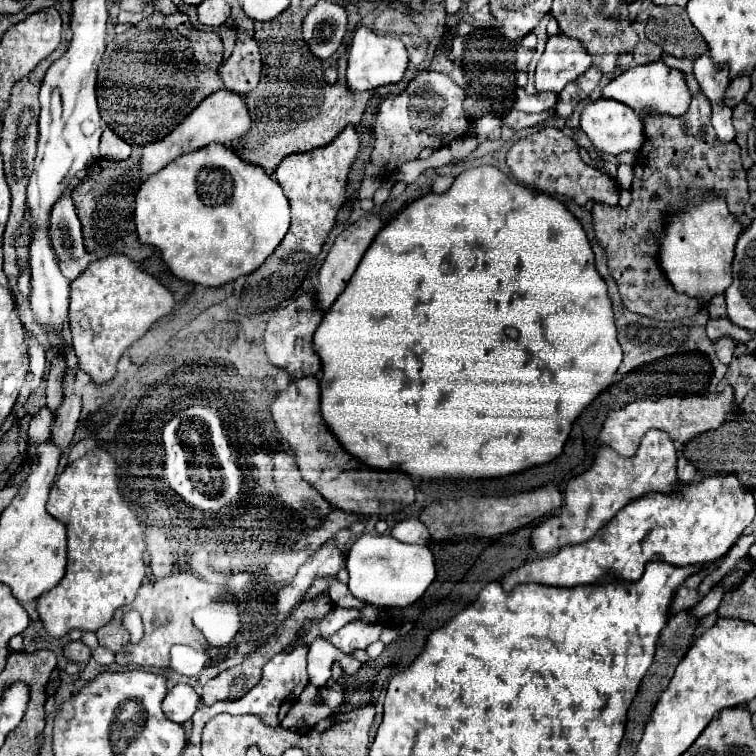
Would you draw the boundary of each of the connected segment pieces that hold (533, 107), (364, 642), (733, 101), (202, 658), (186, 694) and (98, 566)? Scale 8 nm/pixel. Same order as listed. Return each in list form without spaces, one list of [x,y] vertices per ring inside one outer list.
[[[517,91],[517,99],[515,99],[515,109],[517,111],[525,111],[525,113],[541,113],[549,107],[553,107],[557,103],[557,93],[537,93],[537,95],[527,95],[525,91]]]
[[[351,621],[343,629],[339,629],[333,637],[329,637],[329,643],[343,649],[343,653],[353,653],[355,649],[365,649],[367,645],[375,643],[385,627],[387,627],[385,621],[381,621],[379,625],[365,625],[361,621]]]
[[[741,75],[741,77],[735,77],[731,87],[727,89],[727,99],[725,99],[725,105],[729,107],[735,107],[739,105],[741,101],[745,101],[745,95],[749,93],[749,87],[751,87],[751,79]]]
[[[174,645],[170,652],[170,668],[183,675],[198,675],[209,661],[208,655],[188,646]]]
[[[177,683],[163,699],[163,711],[175,723],[185,723],[199,707],[199,695],[191,685]]]
[[[95,447],[85,457],[69,463],[51,487],[47,511],[67,525],[67,571],[65,577],[45,597],[37,599],[37,611],[51,637],[63,637],[71,629],[97,631],[113,619],[115,609],[131,603],[145,577],[145,533],[131,507],[123,501],[117,487],[117,461],[103,449]]]

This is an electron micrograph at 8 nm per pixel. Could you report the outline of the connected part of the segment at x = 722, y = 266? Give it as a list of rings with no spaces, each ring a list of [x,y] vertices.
[[[715,195],[705,201],[693,201],[693,205],[689,205],[689,209],[681,213],[681,217],[673,217],[673,221],[669,221],[669,229],[665,229],[665,241],[661,241],[661,267],[665,269],[671,285],[681,293],[693,293],[693,297],[703,297],[705,303],[715,293],[723,293],[723,289],[727,289],[731,281],[731,261],[739,233],[741,225],[725,209],[725,201],[717,201]]]

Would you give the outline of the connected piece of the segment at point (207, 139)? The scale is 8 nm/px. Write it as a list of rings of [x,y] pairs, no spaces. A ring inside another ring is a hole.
[[[219,89],[213,95],[209,95],[197,109],[193,109],[193,113],[185,117],[185,121],[181,121],[181,125],[173,133],[169,133],[169,137],[163,137],[161,141],[155,141],[143,147],[141,169],[145,175],[151,175],[153,171],[163,169],[175,157],[189,153],[193,149],[201,149],[209,143],[231,145],[231,141],[241,139],[249,129],[251,129],[251,115],[249,115],[245,99],[229,89]]]

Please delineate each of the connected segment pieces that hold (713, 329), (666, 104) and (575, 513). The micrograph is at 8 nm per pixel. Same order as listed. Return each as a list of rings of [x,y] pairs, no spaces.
[[[717,317],[717,319],[709,319],[707,321],[707,335],[709,339],[719,339],[719,337],[733,337],[737,343],[741,343],[741,327],[733,325],[727,317]]]
[[[663,59],[627,69],[619,77],[615,77],[609,85],[603,87],[603,97],[617,99],[635,111],[659,111],[659,113],[669,113],[675,117],[683,115],[691,103],[691,93],[685,81],[685,73],[681,69],[667,67]]]
[[[649,429],[641,439],[641,445],[633,457],[621,457],[611,447],[601,445],[597,449],[591,467],[573,477],[565,487],[565,501],[557,515],[551,515],[533,531],[533,549],[541,555],[553,553],[565,545],[577,545],[593,537],[617,511],[639,495],[649,491],[673,491],[677,481],[677,451],[665,431]]]

